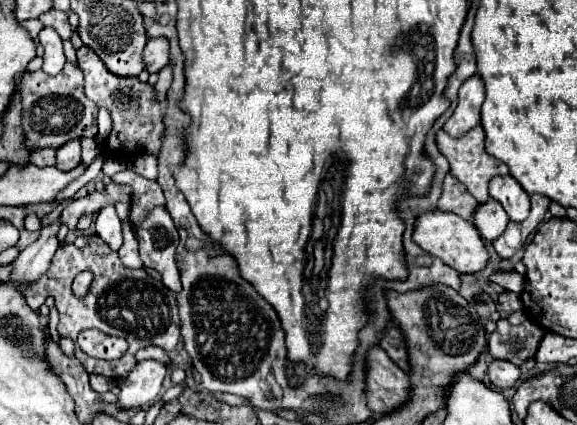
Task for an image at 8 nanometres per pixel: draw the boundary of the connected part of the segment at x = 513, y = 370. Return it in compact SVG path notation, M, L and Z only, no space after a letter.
M491 361L489 363L489 379L495 387L511 387L519 379L521 371L517 365L511 365L511 361Z

